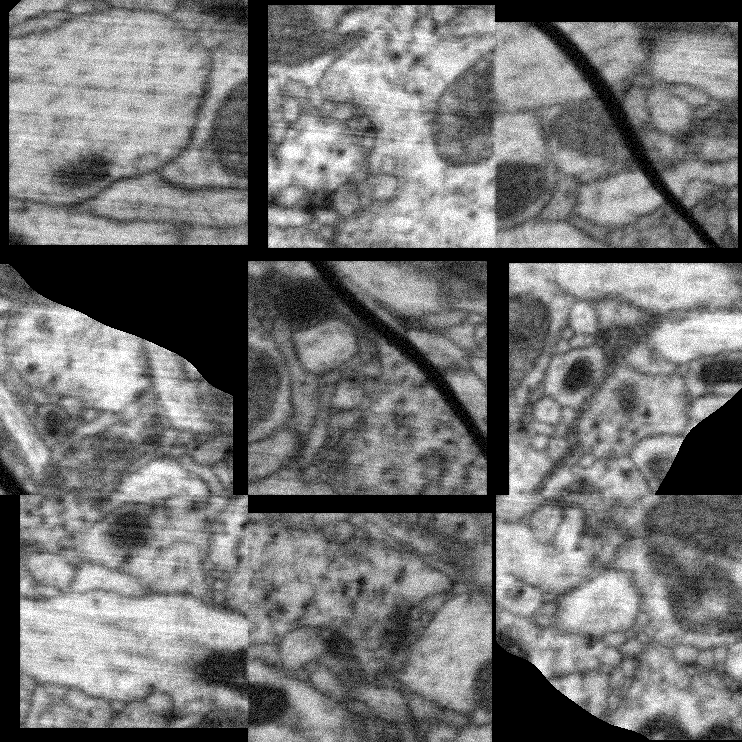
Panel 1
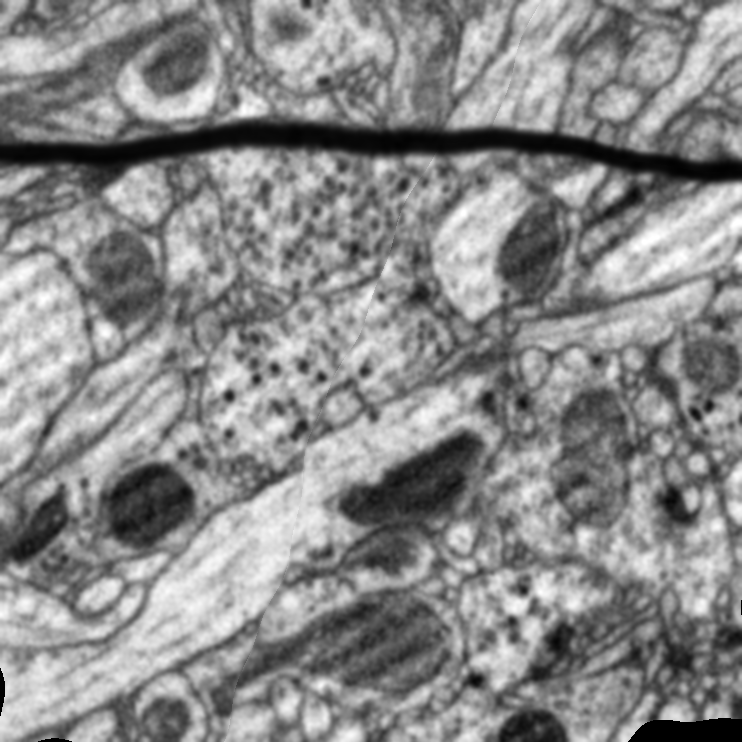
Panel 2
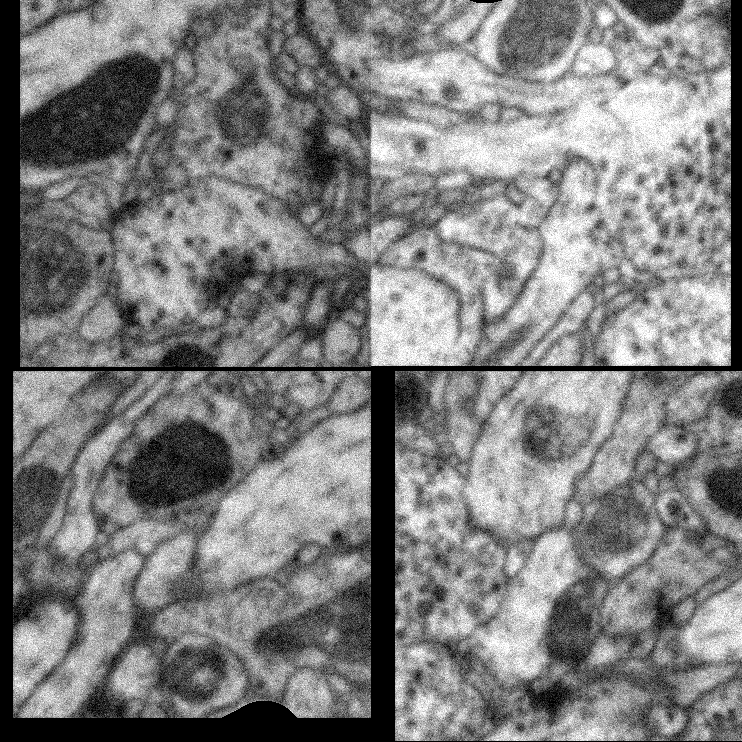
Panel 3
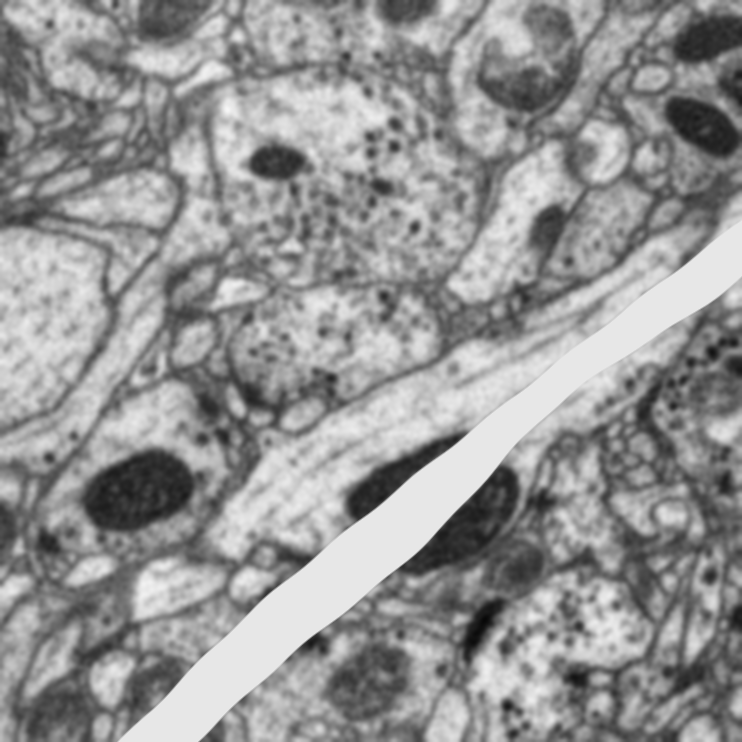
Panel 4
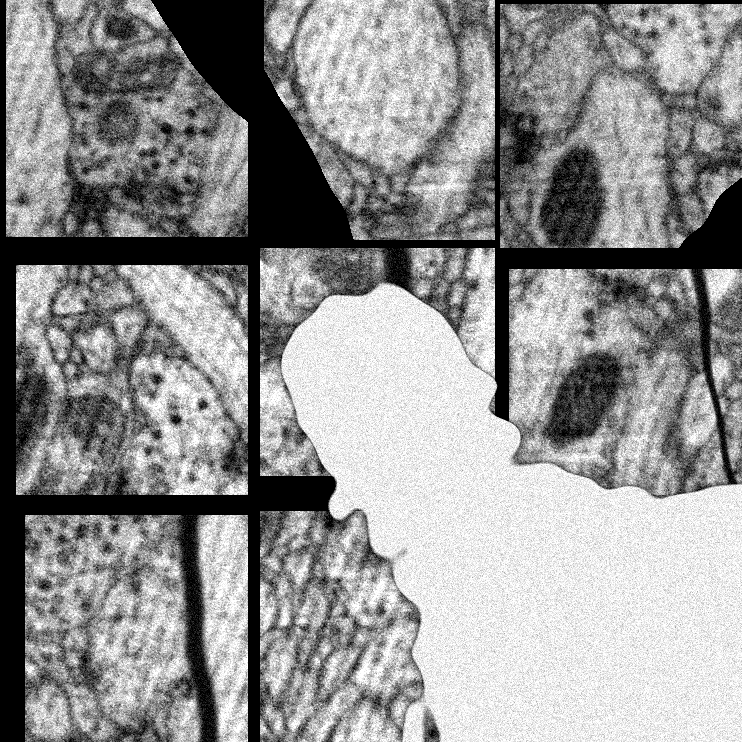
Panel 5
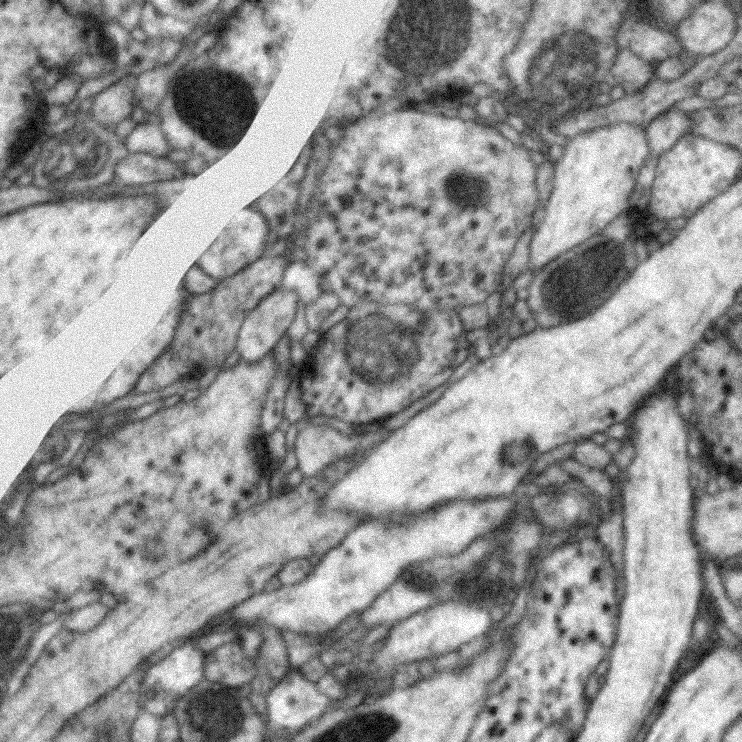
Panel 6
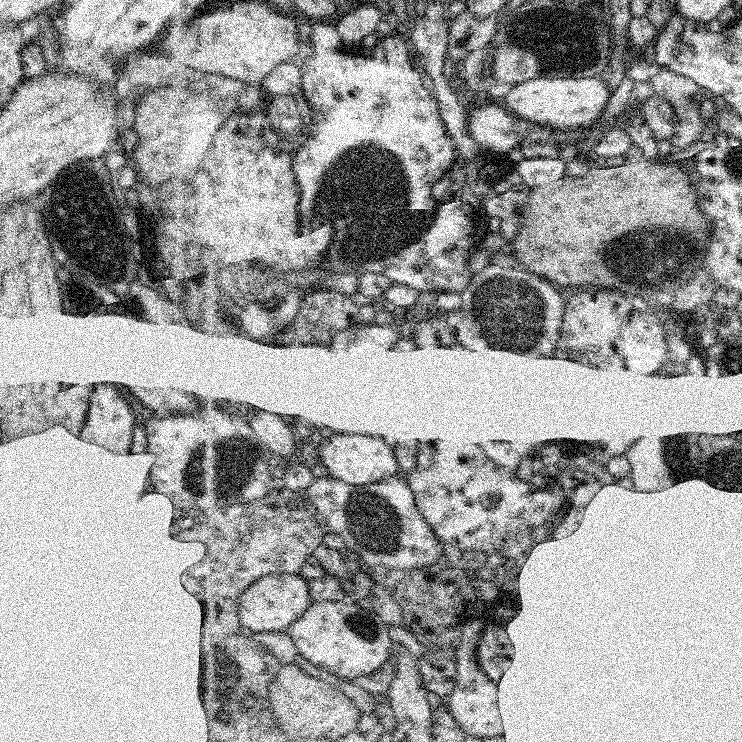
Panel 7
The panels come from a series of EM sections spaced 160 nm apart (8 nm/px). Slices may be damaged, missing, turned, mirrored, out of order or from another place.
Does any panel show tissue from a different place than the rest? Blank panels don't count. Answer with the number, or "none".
7

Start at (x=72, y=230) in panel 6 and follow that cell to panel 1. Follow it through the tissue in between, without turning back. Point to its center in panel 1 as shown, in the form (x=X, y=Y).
(x=62, y=117)

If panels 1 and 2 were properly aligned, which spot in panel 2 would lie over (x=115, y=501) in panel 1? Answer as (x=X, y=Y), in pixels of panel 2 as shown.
(x=109, y=488)

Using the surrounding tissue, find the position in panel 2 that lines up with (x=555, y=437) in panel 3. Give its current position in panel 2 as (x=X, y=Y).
(x=526, y=95)

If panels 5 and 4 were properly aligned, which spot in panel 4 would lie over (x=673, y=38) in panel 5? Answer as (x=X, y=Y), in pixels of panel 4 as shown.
(x=490, y=714)

